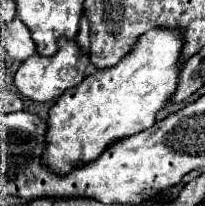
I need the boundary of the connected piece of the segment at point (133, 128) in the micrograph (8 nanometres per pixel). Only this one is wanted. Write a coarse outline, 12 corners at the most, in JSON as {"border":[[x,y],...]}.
{"border":[[149,29],[49,111],[55,173],[149,129],[185,65]]}

